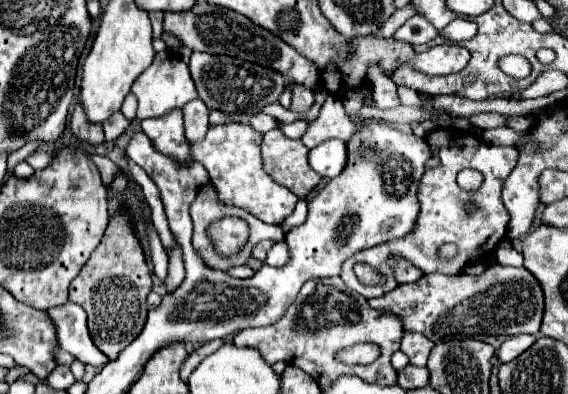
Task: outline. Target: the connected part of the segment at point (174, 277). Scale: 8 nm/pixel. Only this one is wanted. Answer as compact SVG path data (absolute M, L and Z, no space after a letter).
M176 243L172 247L172 251L168 251L168 275L164 279L166 285L166 293L176 291L176 287L180 287L180 283L184 281L186 271L184 271L184 259L182 259L182 249Z

